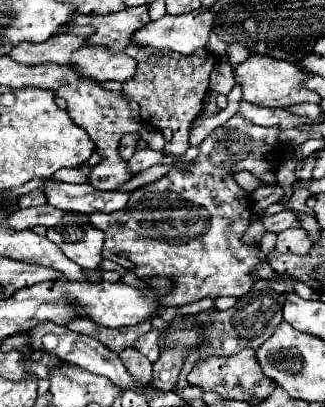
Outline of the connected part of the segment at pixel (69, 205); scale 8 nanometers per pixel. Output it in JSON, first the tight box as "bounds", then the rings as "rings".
{"bounds":[43,181,131,213],"rings":[[[49,181],[43,187],[47,203],[61,211],[81,211],[81,213],[111,213],[127,205],[131,193],[123,191],[97,191],[91,183],[57,183]]]}

